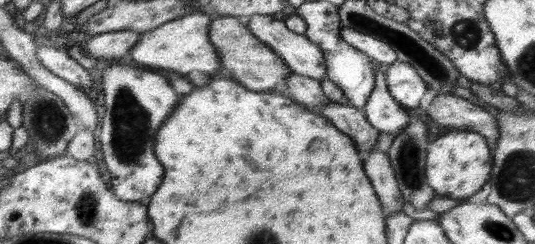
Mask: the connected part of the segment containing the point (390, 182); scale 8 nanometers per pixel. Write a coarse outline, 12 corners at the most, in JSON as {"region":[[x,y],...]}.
{"region":[[369,151],[363,167],[385,219],[404,200],[387,153]]}

